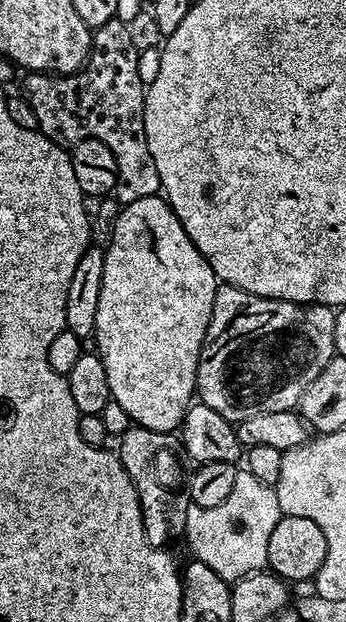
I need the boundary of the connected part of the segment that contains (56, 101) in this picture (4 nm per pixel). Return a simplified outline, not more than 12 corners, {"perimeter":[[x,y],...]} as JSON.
{"perimeter":[[121,19],[73,75],[28,73],[37,128],[110,145],[114,199],[160,195],[140,55]]}

